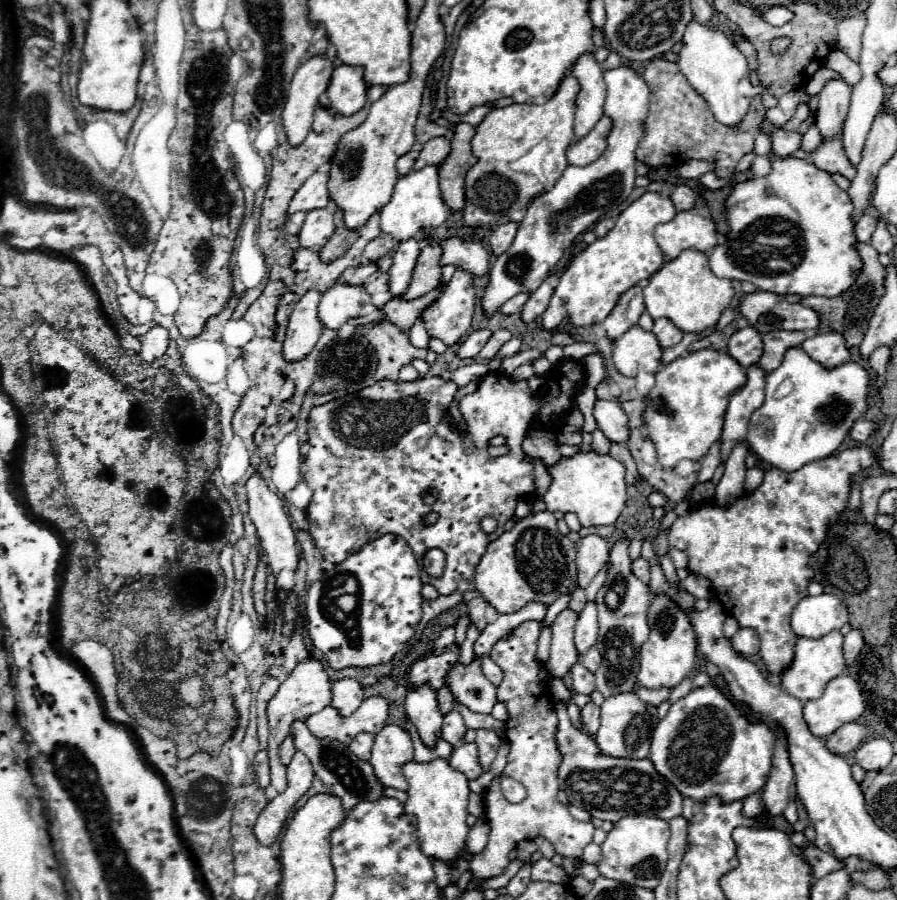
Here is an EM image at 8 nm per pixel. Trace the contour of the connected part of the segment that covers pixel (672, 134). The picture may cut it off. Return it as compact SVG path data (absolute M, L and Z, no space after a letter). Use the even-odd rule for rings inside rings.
M663 58L651 60L643 72L643 80L651 88L647 134L643 136L643 140L647 140L647 144L639 144L639 148L637 148L637 160L641 160L643 164L655 166L655 168L657 166L677 168L679 162L685 162L691 158L711 160L711 162L715 162L713 172L719 178L725 178L735 170L737 162L747 152L753 150L753 140L759 134L759 124L765 120L765 112L767 112L767 108L761 102L761 96L759 96L759 108L753 108L753 114L745 114L745 118L735 128L725 128L723 124L719 124L715 120L705 98L689 86L685 76L681 76L675 62L669 62ZM657 156L661 156L661 162L657 162L659 160Z

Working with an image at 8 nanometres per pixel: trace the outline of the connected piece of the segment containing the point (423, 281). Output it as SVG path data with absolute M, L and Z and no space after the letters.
M427 244L421 250L417 264L415 264L415 270L413 270L411 284L407 286L405 294L401 296L403 300L421 298L439 286L439 278L441 278L439 256L441 256L441 248L437 248L437 244Z

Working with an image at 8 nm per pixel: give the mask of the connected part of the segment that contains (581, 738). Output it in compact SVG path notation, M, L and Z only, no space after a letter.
M557 704L557 748L563 754L563 762L559 766L559 786L565 790L567 798L587 810L593 818L617 822L621 816L655 816L663 820L671 820L681 816L683 796L665 780L651 764L649 758L645 760L629 760L629 758L611 758L601 756L597 752L595 740L575 728L567 716L565 704Z

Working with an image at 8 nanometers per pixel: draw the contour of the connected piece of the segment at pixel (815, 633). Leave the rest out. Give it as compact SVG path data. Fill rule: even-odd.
M833 594L805 596L791 612L791 628L797 636L821 638L847 622L847 608Z

